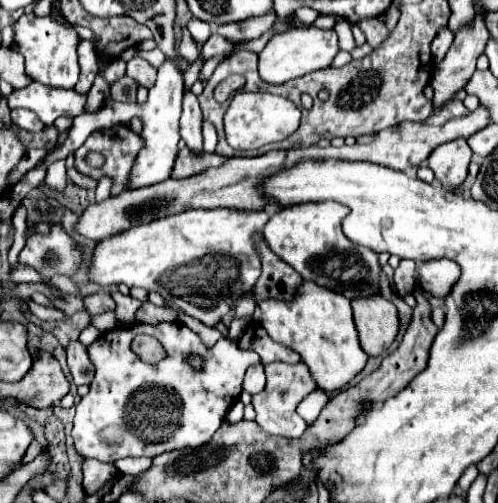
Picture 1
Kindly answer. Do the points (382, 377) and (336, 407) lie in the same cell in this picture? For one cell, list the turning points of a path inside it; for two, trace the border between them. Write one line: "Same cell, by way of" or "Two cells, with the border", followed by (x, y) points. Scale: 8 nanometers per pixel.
Same cell, by way of (361, 398)

